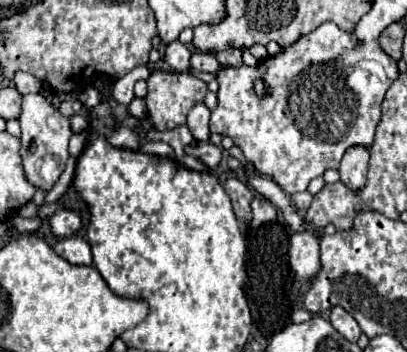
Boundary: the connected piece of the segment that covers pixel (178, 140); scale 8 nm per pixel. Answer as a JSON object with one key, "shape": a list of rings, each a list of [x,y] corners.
{"shape":[[[178,125],[178,127],[168,129],[168,131],[150,131],[146,139],[150,139],[150,141],[164,141],[164,143],[172,145],[176,153],[180,153],[186,145],[196,143],[196,139],[192,137],[192,133],[188,131],[186,125]]]}

